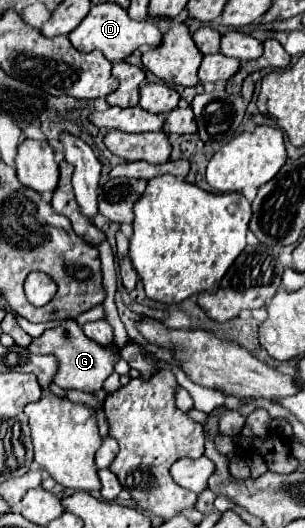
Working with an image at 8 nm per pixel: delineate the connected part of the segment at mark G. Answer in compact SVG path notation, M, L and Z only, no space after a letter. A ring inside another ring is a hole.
M63 320L61 326L45 330L37 340L29 346L31 354L53 354L59 362L57 374L53 376L53 382L59 388L77 388L83 392L95 392L103 386L105 378L115 370L115 362L119 360L119 352L109 350L95 340L87 338L81 326L75 320Z

